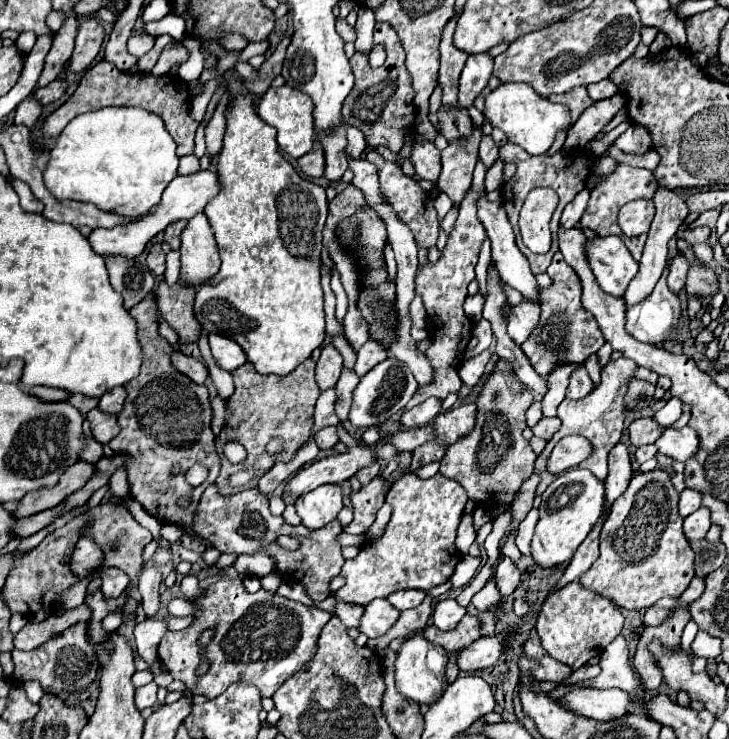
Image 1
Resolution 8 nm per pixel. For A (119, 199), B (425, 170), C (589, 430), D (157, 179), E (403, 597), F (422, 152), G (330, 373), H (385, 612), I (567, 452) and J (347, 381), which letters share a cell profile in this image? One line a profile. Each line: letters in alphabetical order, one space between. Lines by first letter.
A D
B F
C
E
G
H
I
J

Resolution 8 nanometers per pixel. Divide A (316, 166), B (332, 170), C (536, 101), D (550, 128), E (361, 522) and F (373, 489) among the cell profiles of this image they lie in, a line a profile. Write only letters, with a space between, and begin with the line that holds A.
A
B
C D
E F

